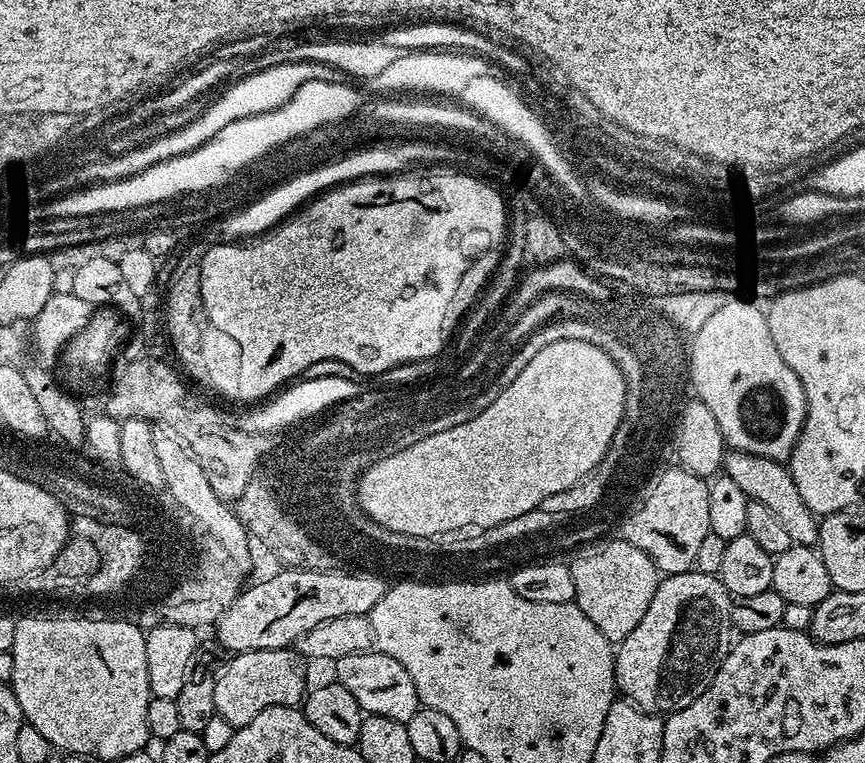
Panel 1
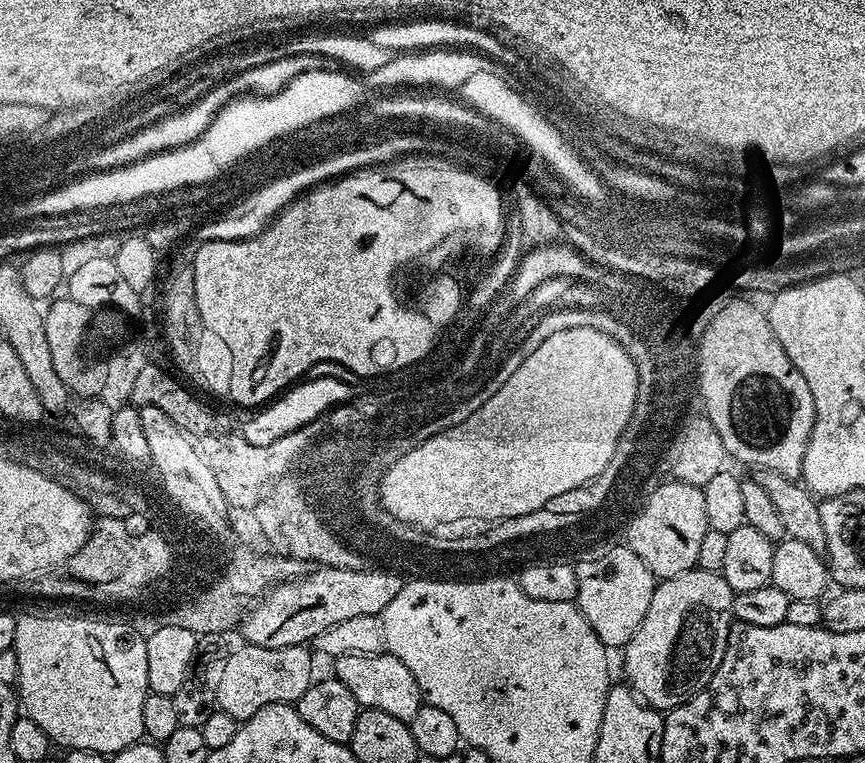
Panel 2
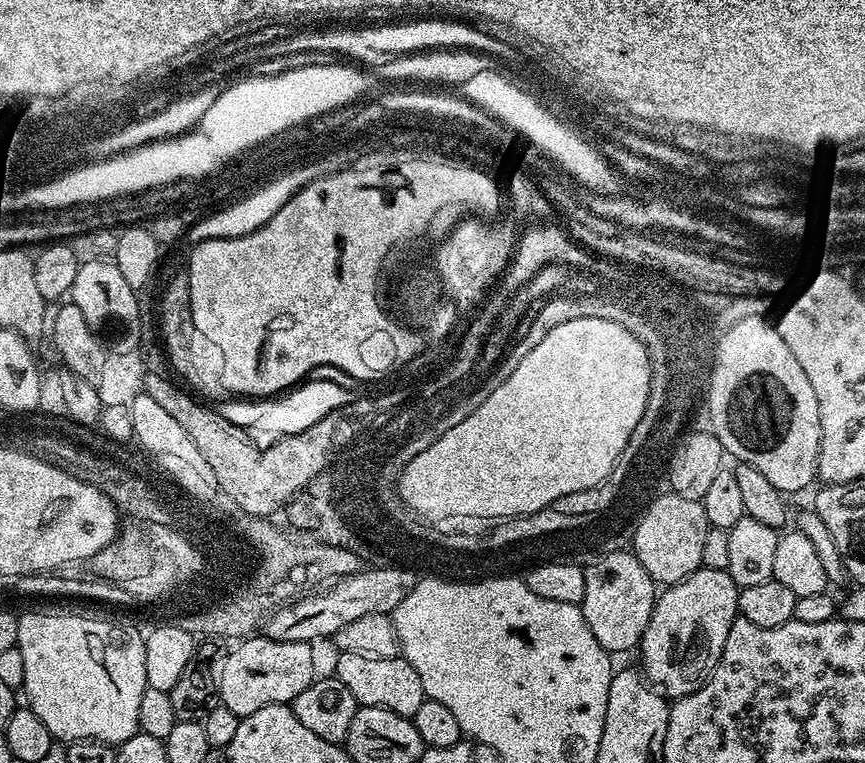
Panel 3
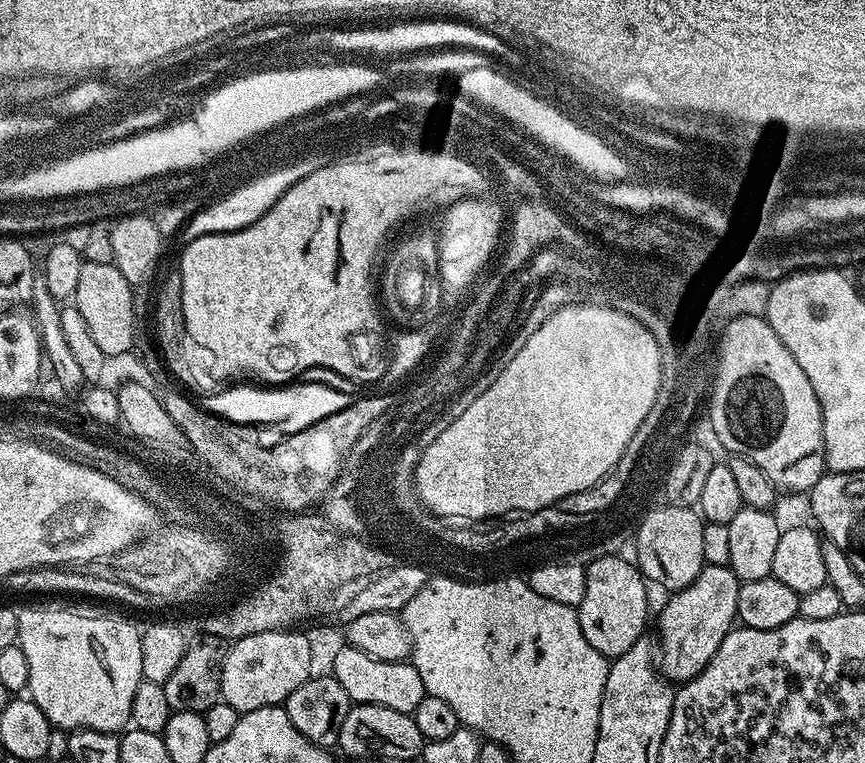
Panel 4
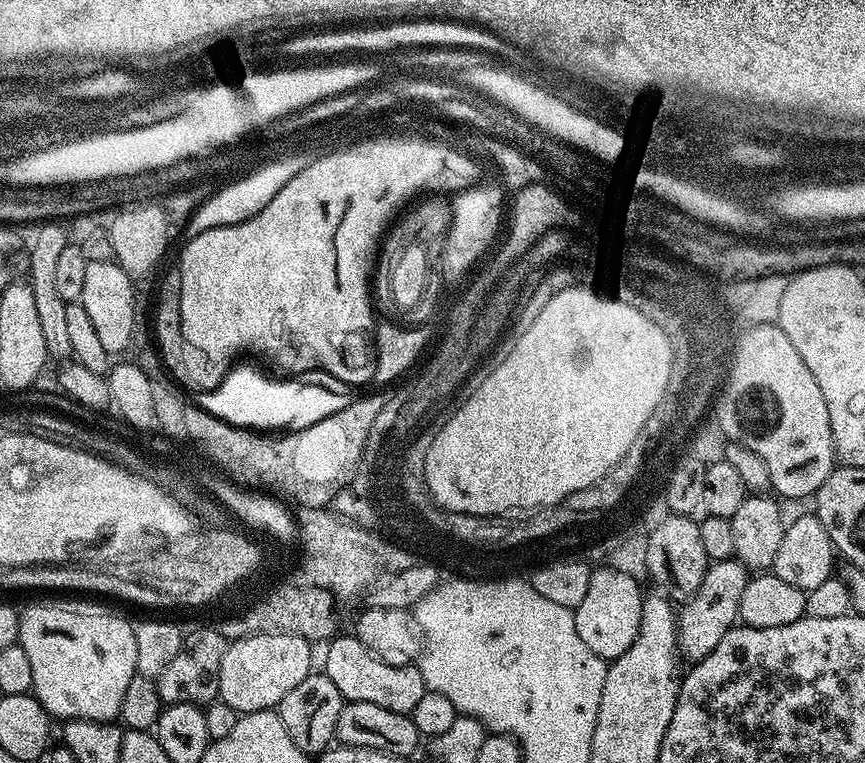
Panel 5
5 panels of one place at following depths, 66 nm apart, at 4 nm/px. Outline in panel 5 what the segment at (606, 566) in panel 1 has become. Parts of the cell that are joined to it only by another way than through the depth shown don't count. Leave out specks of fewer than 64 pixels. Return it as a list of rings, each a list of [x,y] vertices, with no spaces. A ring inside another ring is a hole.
[[[592,568],[590,586],[586,590],[586,598],[574,610],[578,635],[582,642],[598,654],[606,662],[617,660],[630,646],[634,646],[634,638],[638,638],[638,630],[644,613],[645,593],[640,592],[640,584],[628,572],[620,568]]]

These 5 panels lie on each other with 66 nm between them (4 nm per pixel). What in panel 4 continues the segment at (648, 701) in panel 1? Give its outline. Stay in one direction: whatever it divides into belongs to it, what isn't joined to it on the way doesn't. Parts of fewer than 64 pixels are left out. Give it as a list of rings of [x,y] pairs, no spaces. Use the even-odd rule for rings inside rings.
[[[709,564],[680,592],[671,593],[667,597],[664,609],[660,612],[660,648],[658,644],[658,664],[663,675],[672,682],[693,680],[714,658],[718,646],[722,646],[722,638],[737,623],[738,590],[742,581],[735,576],[732,569],[723,564]]]

